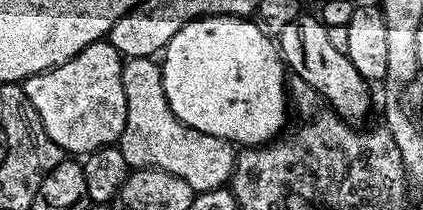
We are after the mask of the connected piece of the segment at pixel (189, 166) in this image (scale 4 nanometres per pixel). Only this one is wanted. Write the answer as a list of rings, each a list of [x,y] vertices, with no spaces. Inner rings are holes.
[[[156,58],[127,59],[122,72],[122,89],[126,91],[126,128],[118,145],[129,168],[170,172],[186,180],[197,192],[229,185],[236,166],[237,151],[233,143],[198,132],[174,116],[164,95],[160,62]]]

